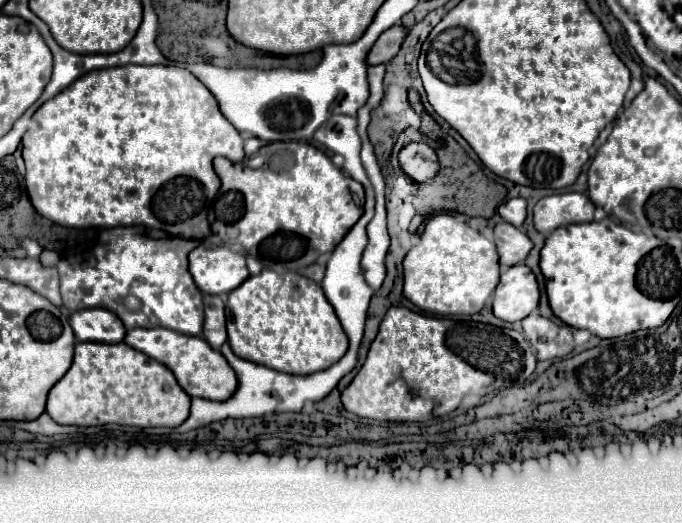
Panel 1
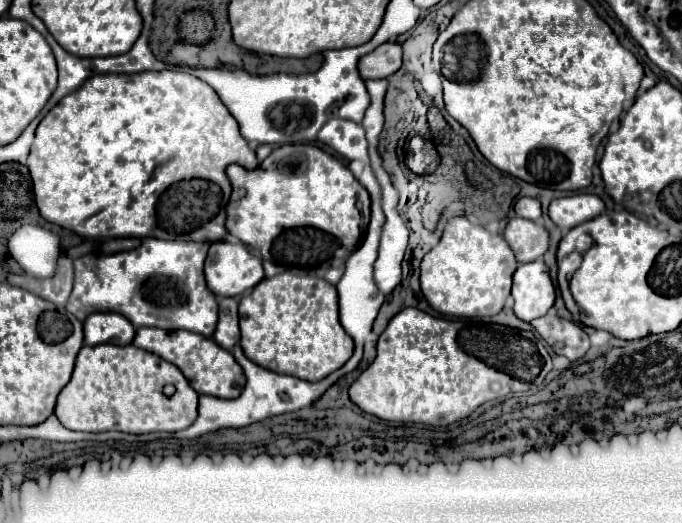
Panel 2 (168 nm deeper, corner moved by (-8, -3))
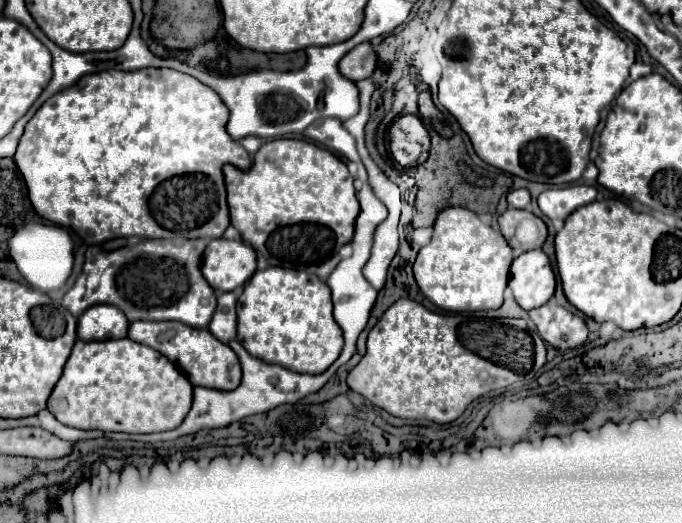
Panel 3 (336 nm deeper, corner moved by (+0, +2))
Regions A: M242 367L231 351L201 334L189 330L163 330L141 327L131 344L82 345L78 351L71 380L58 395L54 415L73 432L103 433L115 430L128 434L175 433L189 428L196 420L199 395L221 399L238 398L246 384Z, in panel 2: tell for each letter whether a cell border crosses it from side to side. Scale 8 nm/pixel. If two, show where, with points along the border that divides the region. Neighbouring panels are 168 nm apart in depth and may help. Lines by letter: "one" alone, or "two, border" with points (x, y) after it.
A: two, border (131, 344), (133, 343), (141, 349), (156, 353), (163, 359), (170, 361), (199, 394)

